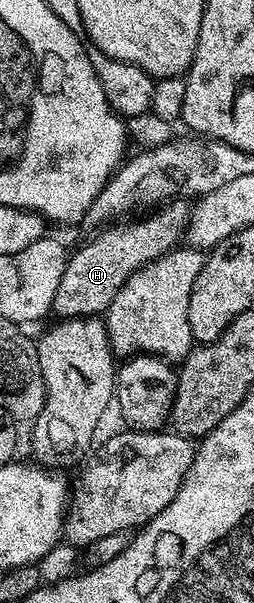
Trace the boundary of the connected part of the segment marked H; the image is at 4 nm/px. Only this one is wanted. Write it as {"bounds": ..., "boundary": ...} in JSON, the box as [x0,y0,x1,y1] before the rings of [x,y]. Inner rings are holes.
{"bounds":[52,198,190,319],"boundary":[[[184,198],[175,199],[146,214],[149,215],[146,219],[137,219],[134,223],[117,221],[98,230],[90,243],[83,244],[66,258],[59,289],[53,298],[52,314],[61,319],[79,319],[97,317],[108,311],[111,301],[115,301],[115,293],[123,289],[134,271],[163,257],[182,242],[190,210]]]}

